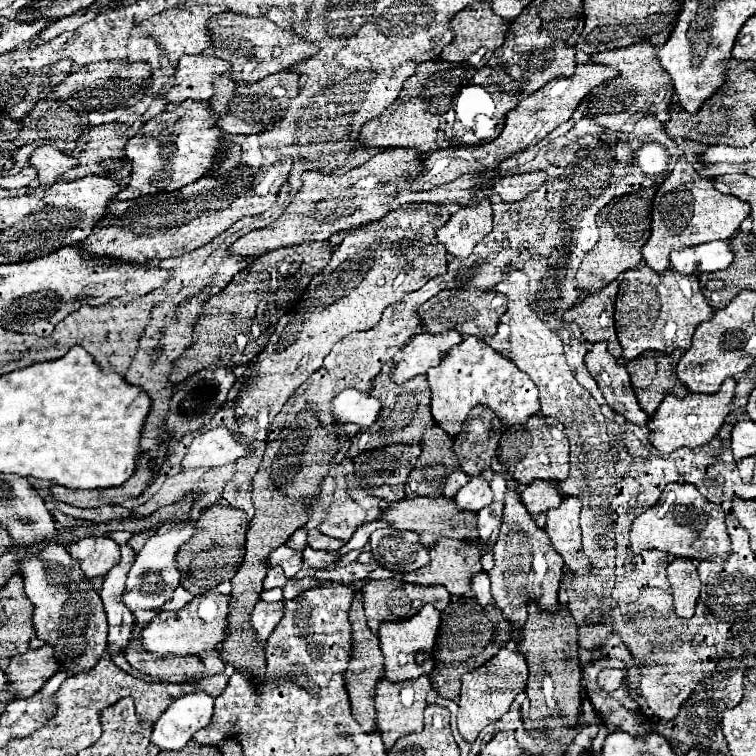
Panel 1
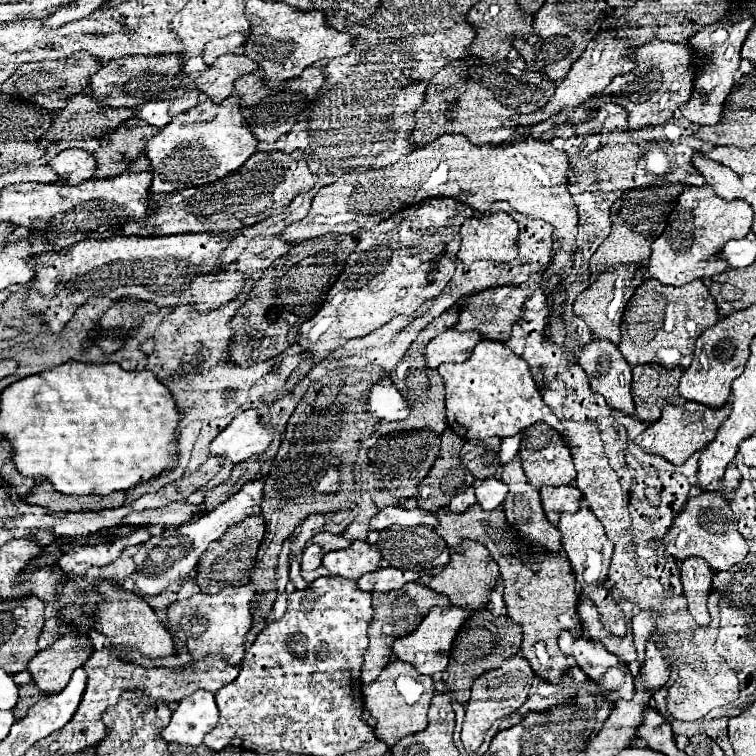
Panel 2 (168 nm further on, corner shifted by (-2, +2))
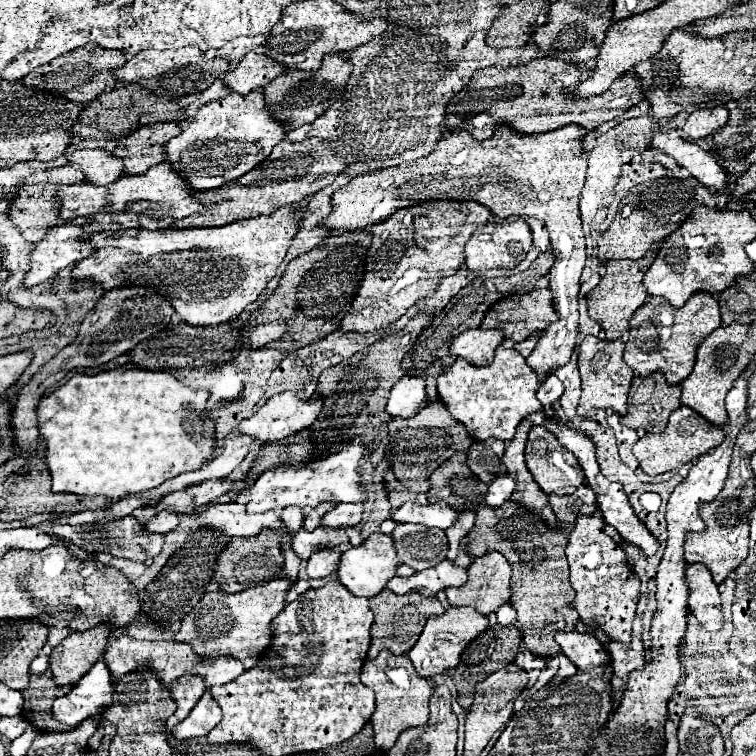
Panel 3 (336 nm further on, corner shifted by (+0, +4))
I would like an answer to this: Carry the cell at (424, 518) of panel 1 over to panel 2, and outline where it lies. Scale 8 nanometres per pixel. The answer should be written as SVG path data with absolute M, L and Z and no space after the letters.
M479 504L469 506L465 512L451 512L445 506L435 512L435 518L437 518L437 526L433 530L443 536L443 540L451 550L459 550L461 540L469 538L473 542L483 544L491 552L493 560L499 566L503 566L503 584L505 584L503 598L507 604L507 614L523 630L523 642L521 642L523 656L529 660L533 672L543 682L563 684L563 676L567 676L569 668L573 666L573 660L561 654L557 646L557 636L563 630L575 636L583 634L575 610L579 594L569 562L561 556L539 550L539 546L531 546L523 542L523 538L519 538L507 526L505 512L501 506L491 512L483 510Z

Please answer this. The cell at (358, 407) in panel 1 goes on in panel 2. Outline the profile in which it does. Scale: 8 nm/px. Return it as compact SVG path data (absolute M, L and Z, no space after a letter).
M391 384L371 386L371 392L363 398L363 408L383 422L399 422L409 416L409 406L405 398Z

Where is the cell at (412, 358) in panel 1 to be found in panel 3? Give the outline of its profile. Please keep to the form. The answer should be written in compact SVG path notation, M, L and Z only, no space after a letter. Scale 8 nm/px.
M475 328L457 336L451 344L451 352L455 352L455 356L465 358L473 366L487 366L493 362L495 350L497 346L501 346L503 340L505 334L499 330Z

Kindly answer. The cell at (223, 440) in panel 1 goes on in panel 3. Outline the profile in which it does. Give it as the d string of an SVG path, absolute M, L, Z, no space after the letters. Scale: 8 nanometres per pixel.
M297 392L273 396L259 412L239 424L241 434L249 434L259 442L277 442L303 428L309 428L323 408L323 400L303 400Z

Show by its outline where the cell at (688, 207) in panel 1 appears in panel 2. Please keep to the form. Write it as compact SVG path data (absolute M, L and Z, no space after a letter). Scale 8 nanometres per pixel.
M687 186L669 214L667 228L651 244L651 258L647 270L651 278L663 284L683 286L695 278L709 278L717 272L727 270L725 262L717 262L715 254L727 240L745 238L751 230L753 208L745 200L723 200L711 186Z

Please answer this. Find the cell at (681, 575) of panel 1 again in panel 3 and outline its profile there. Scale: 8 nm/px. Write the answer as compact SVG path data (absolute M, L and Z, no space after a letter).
M691 564L687 568L687 584L691 588L689 608L705 630L715 632L723 626L721 598L717 584L713 584L705 564Z

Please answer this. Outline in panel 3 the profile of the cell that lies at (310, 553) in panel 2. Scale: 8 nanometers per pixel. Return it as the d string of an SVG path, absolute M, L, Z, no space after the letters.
M331 548L327 552L315 552L307 562L309 578L325 578L337 572L337 564L341 560L343 548Z

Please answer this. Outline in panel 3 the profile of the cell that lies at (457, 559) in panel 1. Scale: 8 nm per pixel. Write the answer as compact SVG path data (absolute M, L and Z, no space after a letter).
M489 552L481 558L475 558L467 572L469 572L469 580L461 588L445 590L451 606L471 606L477 612L489 616L489 614L495 614L499 606L503 606L511 600L511 568L509 568L509 562L505 560L505 556L501 556L497 552Z

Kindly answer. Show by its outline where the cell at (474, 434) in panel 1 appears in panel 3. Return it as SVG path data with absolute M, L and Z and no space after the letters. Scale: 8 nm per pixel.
M489 438L485 442L473 442L467 454L467 464L471 472L485 484L495 480L497 476L505 476L507 470L503 466L503 442Z

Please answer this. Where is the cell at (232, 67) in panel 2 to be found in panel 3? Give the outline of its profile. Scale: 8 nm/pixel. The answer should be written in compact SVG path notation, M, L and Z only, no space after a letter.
M249 52L235 70L227 72L225 84L235 92L247 94L255 88L263 88L265 84L269 84L273 78L281 76L283 72L285 68L277 60L265 54Z

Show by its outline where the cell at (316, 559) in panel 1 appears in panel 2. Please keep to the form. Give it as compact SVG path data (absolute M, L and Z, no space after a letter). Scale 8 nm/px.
M351 542L347 550L335 550L325 552L323 566L337 576L357 580L365 572L373 572L379 568L381 554L377 546L371 546L367 542Z

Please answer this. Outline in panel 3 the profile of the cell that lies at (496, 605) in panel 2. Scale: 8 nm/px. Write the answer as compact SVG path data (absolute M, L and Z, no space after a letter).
M505 604L503 608L499 608L499 612L495 614L495 618L497 618L497 622L501 626L513 626L513 624L517 624L515 622L515 612L513 612L513 608L509 604Z

